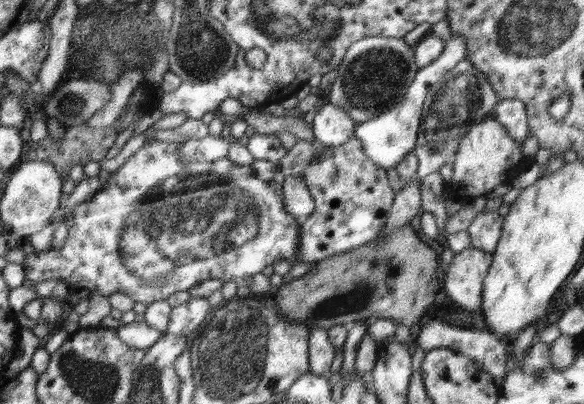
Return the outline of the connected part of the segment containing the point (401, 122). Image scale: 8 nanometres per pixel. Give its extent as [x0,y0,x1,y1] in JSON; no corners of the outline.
[354,35,466,170]

